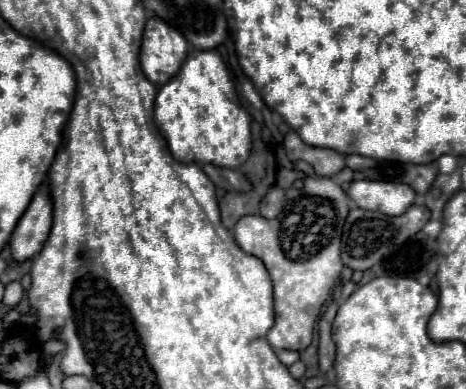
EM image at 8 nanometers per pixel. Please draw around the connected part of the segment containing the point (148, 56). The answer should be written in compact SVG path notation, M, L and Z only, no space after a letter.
M151 18L145 24L141 68L153 84L163 86L163 82L167 82L167 78L171 78L171 74L175 74L175 70L179 70L179 66L183 64L187 50L187 40L165 22Z

